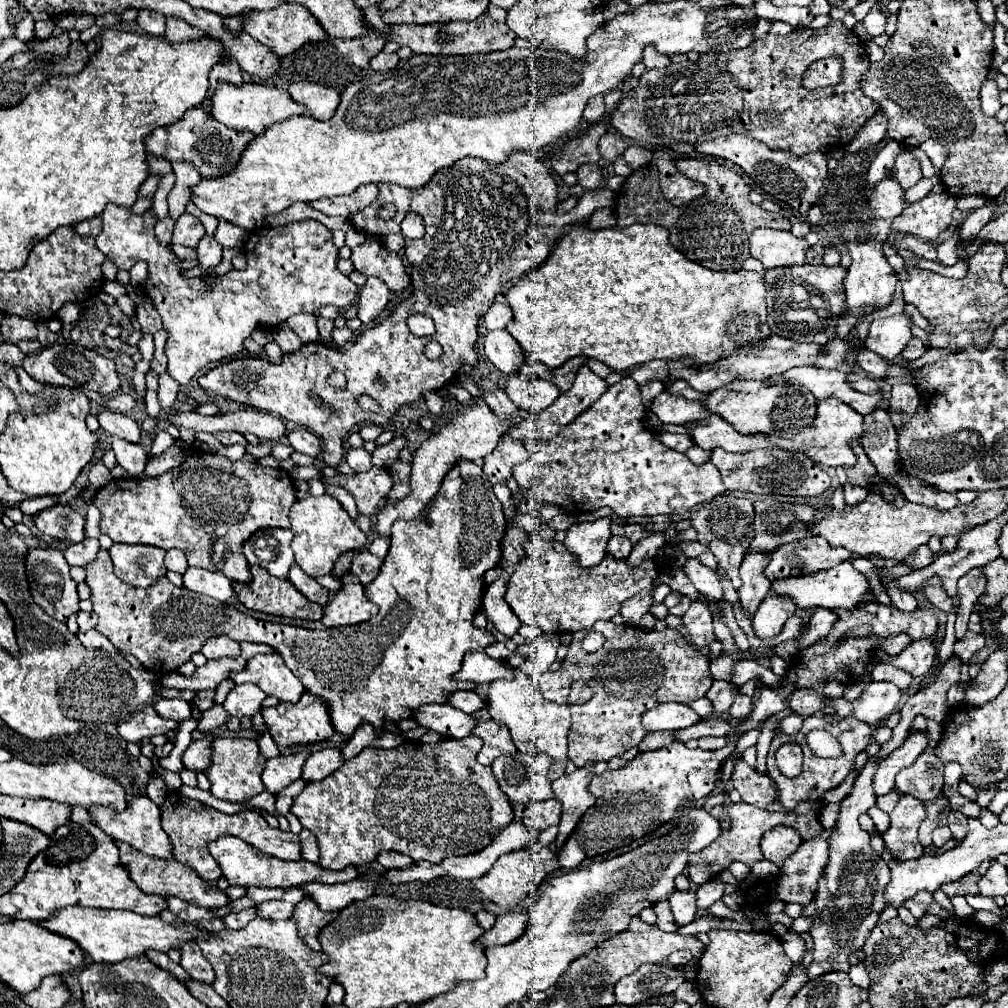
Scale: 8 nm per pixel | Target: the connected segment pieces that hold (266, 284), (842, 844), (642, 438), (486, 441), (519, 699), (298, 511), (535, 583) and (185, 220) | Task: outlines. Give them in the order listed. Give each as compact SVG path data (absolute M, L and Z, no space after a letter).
M108 205L102 213L104 229L100 235L96 235L96 247L110 257L118 269L130 271L130 267L136 261L148 263L148 281L142 287L142 293L154 303L156 311L162 317L164 327L168 329L168 341L166 341L166 357L168 357L168 373L172 379L176 379L180 385L188 385L188 381L202 371L208 363L220 361L224 357L236 355L244 349L242 341L250 337L250 333L260 325L278 325L284 323L288 317L304 311L318 311L324 305L336 305L340 309L348 307L358 293L358 287L336 267L338 263L338 249L332 243L332 235L328 227L322 223L308 219L300 223L288 223L284 227L260 227L250 233L248 241L244 243L244 257L248 261L248 267L244 271L228 271L220 277L218 285L204 286L198 278L184 279L178 269L178 259L170 253L170 247L158 245L154 237L154 225L156 217L146 211L144 215L134 215L130 209L122 209L118 205Z
M882 759L868 761L852 787L852 793L840 803L840 817L836 829L830 837L830 859L824 867L822 879L818 881L816 903L816 921L810 929L814 939L812 963L808 967L808 977L816 979L822 973L830 971L848 971L848 957L856 949L860 949L878 921L878 915L884 909L884 887L890 881L890 869L870 847L870 835L860 827L858 815L874 807L876 795L872 793L872 777L876 773L876 765Z
M622 377L618 383L610 385L608 391L592 407L588 407L576 421L572 421L572 425L560 431L568 433L568 439L562 435L551 440L525 439L523 443L530 457L512 469L512 477L524 491L528 491L528 497L532 501L556 505L566 515L580 515L584 511L612 507L620 519L684 515L696 505L706 503L726 491L716 465L710 461L694 465L686 453L676 453L674 449L660 445L658 433L644 427L644 413L646 407L640 397L640 385L632 377Z
M480 399L474 403L474 407L468 407L464 409L462 413L458 413L458 417L454 417L450 423L442 425L428 441L424 441L420 445L420 449L414 453L414 459L412 459L412 475L410 475L410 493L400 499L400 501L394 501L390 505L384 505L380 511L378 511L378 521L376 521L376 535L378 537L390 537L392 535L392 523L396 519L418 519L420 515L426 513L430 501L434 501L446 473L450 471L450 467L456 465L456 461L460 459L466 459L466 461L472 461L472 459L478 459L478 457L486 457L488 453L494 451L500 435L510 429L512 425L528 419L530 415L526 411L518 411L516 413L516 421L514 423L508 423L508 421L500 421L492 409Z
M500 659L508 669L512 669L512 673L516 675L512 681L492 681L486 687L486 705L488 705L488 713L492 715L492 719L504 723L510 733L512 733L512 741L516 745L518 751L524 753L548 753L550 757L554 757L554 767L552 767L552 775L550 779L558 779L560 775L564 775L564 765L566 765L566 735L570 729L570 709L568 705L558 705L558 703L550 703L542 697L542 693L536 689L532 677L522 671L522 669L514 669L508 665L506 659Z
M306 495L304 499L298 499L290 507L290 523L292 523L290 531L294 533L292 549L294 549L296 563L310 577L328 575L332 571L336 559L340 557L340 553L344 553L348 549L360 549L366 545L366 535L348 517L348 513L340 505L340 501L336 501L330 495L322 495L322 497Z
M550 549L542 557L524 557L514 565L514 573L508 579L506 603L524 625L534 625L546 633L574 633L590 629L596 619L612 619L618 615L622 601L644 591L654 591L660 573L658 559L630 567L626 561L616 561L606 555L596 567L584 569L576 565L572 553Z
M184 213L176 225L174 225L174 235L172 235L172 243L184 245L184 247L196 247L198 241L204 237L204 225L200 223L198 217Z

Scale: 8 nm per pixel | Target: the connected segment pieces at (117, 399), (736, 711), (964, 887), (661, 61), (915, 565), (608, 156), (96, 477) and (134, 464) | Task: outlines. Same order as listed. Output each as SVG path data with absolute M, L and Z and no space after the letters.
M120 393L120 395L114 395L106 401L106 409L110 411L118 411L118 413L130 413L132 409L136 407L136 401L132 395L128 393Z
M738 695L734 705L730 707L730 715L734 719L746 719L752 713L752 699L746 695Z
M982 863L978 869L974 869L972 873L968 873L966 877L962 877L960 881L954 881L952 885L940 885L940 891L944 891L948 897L956 897L956 895L978 895L978 879L984 875L984 871L988 869L990 863Z
M646 49L644 51L644 59L642 59L642 63L648 67L648 69L654 69L654 67L668 67L670 65L670 59L666 57L666 55L660 55L660 53L656 53L654 49Z
M924 545L924 547L916 549L916 551L906 559L906 565L908 565L908 567L912 567L912 569L922 569L922 567L930 565L930 563L932 563L932 559L934 559L932 551L928 549L928 545Z
M606 133L600 137L600 143L598 143L598 149L600 149L600 155L606 159L606 161L614 161L618 155L624 153L626 149L626 141L616 135L616 133Z
M98 459L92 469L90 469L90 485L106 485L112 479L108 467L102 463L102 459Z
M112 437L112 451L116 453L118 463L128 469L128 475L142 473L142 467L146 465L146 451L140 443L128 443L120 441L118 437Z

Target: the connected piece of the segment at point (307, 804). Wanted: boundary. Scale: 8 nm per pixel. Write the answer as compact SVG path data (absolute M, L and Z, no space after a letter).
M468 735L468 737L462 737L462 739L454 739L454 737L446 737L438 743L420 743L420 741L404 741L402 745L394 747L394 749L362 749L354 759L346 761L340 769L336 769L334 773L330 773L328 777L324 777L322 781L314 781L314 783L308 783L304 787L304 791L300 795L294 797L294 803L292 803L292 813L300 819L302 827L310 829L316 837L318 837L318 843L320 843L320 865L324 869L334 869L334 871L340 871L348 865L364 865L364 863L372 863L382 851L398 851L398 853L404 853L408 857L412 857L414 861L430 861L430 863L440 863L442 859L446 857L454 857L454 855L470 855L470 853L476 853L480 849L484 849L512 819L514 819L514 811L508 803L508 797L504 797L504 791L500 789L494 773L492 773L492 767L484 767L476 761L476 753L482 749L482 741L480 737L476 735Z

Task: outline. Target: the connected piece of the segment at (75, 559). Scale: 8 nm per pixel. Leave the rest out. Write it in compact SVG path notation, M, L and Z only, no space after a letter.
M84 539L82 543L70 545L66 549L64 557L66 557L68 565L80 565L80 567L84 567L84 565L88 565L88 563L92 563L96 559L98 551L100 551L98 539Z

